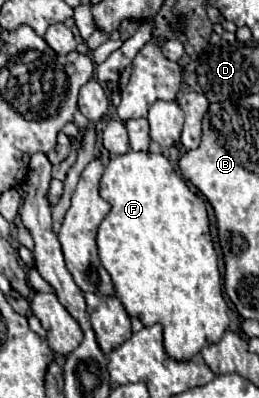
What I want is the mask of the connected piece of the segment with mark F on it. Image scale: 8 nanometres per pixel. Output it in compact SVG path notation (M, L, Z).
M129 151L111 157L99 183L99 195L111 205L111 211L99 225L97 247L101 265L111 275L115 293L129 317L139 317L145 325L163 325L165 353L175 361L189 361L203 347L217 343L229 325L227 303L221 295L221 273L211 239L211 227L205 203L189 191L185 179L171 167L163 155L149 151Z

